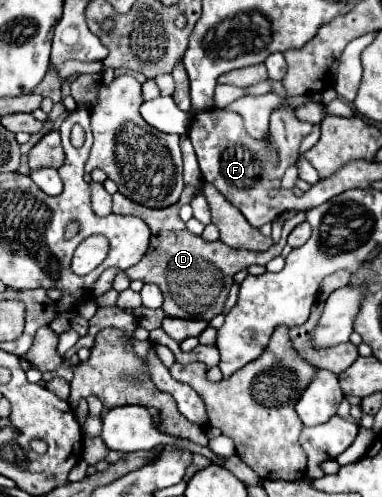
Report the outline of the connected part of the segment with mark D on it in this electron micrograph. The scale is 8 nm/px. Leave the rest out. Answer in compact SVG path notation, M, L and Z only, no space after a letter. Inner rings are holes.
M121 193L113 195L113 213L119 215L135 215L143 219L149 229L151 229L151 241L149 249L143 255L143 259L135 265L129 267L125 273L131 279L141 279L141 281L151 281L159 285L159 289L165 295L167 305L163 305L163 311L167 317L181 317L181 319L207 319L211 321L215 315L223 311L225 299L229 295L229 289L233 285L233 275L249 265L267 265L271 259L281 255L281 249L285 247L287 235L293 231L295 225L305 221L305 213L299 213L297 217L291 217L283 225L283 235L277 245L271 245L267 251L243 251L243 249L231 249L225 243L219 241L203 241L201 237L191 235L185 229L185 223L179 219L179 205L185 203L185 197L165 209L149 209L143 207Z

